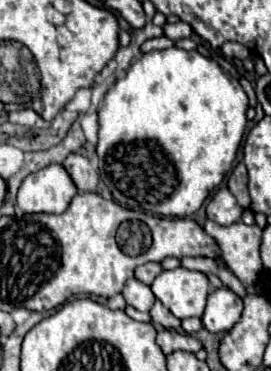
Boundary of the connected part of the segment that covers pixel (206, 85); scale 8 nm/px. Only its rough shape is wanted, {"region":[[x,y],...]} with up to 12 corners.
{"region":[[182,48],[98,108],[100,178],[186,218],[236,158],[248,96]]}

